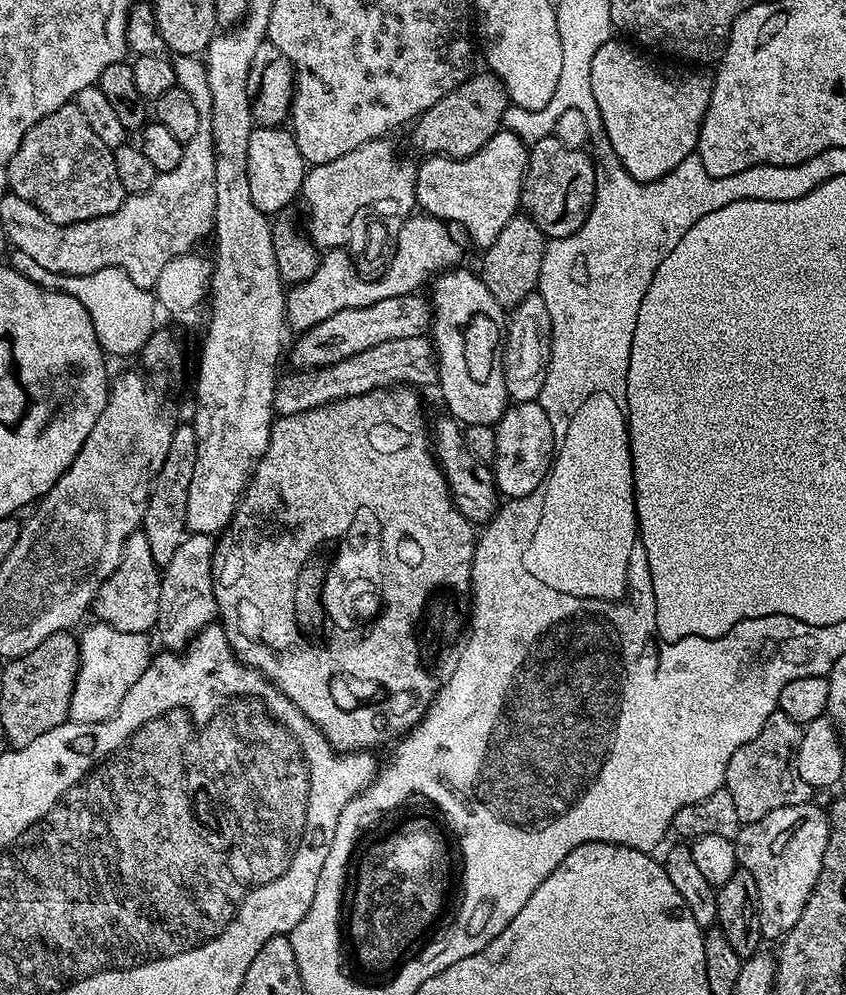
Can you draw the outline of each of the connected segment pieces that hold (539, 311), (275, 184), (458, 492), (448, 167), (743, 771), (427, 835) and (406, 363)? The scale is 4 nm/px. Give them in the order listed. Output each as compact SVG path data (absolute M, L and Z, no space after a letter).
M538 294L527 296L521 304L511 309L506 320L504 338L504 377L509 401L530 404L540 399L542 382L546 382L546 370L550 362L552 327L546 302Z
M253 127L250 134L250 150L246 150L246 174L250 178L250 198L254 198L254 206L266 214L280 212L292 199L301 195L304 186L306 162L302 158L302 150L298 150L298 142L292 137L287 127L261 128Z
M451 418L443 419L434 424L434 452L440 469L444 471L454 506L472 525L488 524L495 518L496 510L502 503L500 489L496 486L495 471L489 465L478 462L478 458L474 458L474 454L466 450L461 425Z
M501 130L490 138L490 142L486 142L486 146L482 146L482 150L470 154L465 160L457 160L454 156L429 155L421 159L424 161L419 161L416 169L416 203L427 215L452 226L461 224L480 250L487 250L506 222L521 211L520 191L524 189L524 175L528 169L528 150L529 145L518 134Z
M777 711L766 718L766 726L742 750L734 750L734 758L726 766L724 787L738 810L741 825L758 822L770 814L770 810L782 810L782 806L807 804L813 799L814 790L799 777L796 756L804 728Z
M408 820L401 826L397 832L389 834L385 840L380 840L364 857L360 860L360 869L355 869L354 880L356 876L356 889L351 889L350 904L352 900L352 913L346 916L346 932L352 935L352 948L356 951L356 960L364 968L369 968L372 972L388 972L399 969L400 965L411 960L413 956L419 953L422 945L429 939L428 931L432 928L432 923L440 916L440 911L444 908L444 899L448 896L448 844L444 841L444 836L440 833L440 828L432 820Z
M423 335L414 338L390 338L390 342L370 346L370 350L362 350L362 354L354 354L349 360L334 362L325 368L292 370L289 373L289 376L281 375L276 381L272 410L277 417L302 414L335 400L372 392L375 388L385 389L387 386L403 384L435 385L440 378L440 366L432 340Z

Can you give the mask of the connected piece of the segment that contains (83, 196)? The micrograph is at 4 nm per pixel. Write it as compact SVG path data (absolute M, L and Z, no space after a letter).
M74 102L63 104L42 122L30 126L22 146L14 150L8 167L11 195L33 204L50 222L73 224L106 214L114 214L126 195L118 178L116 153L94 134L86 114Z

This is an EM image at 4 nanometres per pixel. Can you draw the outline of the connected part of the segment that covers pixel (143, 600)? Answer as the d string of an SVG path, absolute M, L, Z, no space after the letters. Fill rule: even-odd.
M144 531L130 534L120 565L98 590L94 601L95 619L108 624L114 630L128 631L130 634L151 633L158 618L161 575L161 569L154 562L154 554L150 554L150 542L146 542Z

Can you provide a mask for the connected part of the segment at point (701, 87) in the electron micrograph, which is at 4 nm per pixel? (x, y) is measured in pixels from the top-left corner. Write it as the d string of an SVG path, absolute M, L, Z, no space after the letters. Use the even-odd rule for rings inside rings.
M619 39L608 40L606 46L600 47L598 54L594 54L594 62L590 66L590 87L594 90L594 99L602 114L604 133L610 138L614 154L618 154L622 166L632 177L641 183L648 183L670 174L674 166L682 162L682 158L695 153L700 124L710 106L713 77L703 76L700 72L683 72L680 68L659 68L654 61L643 56L643 51Z

